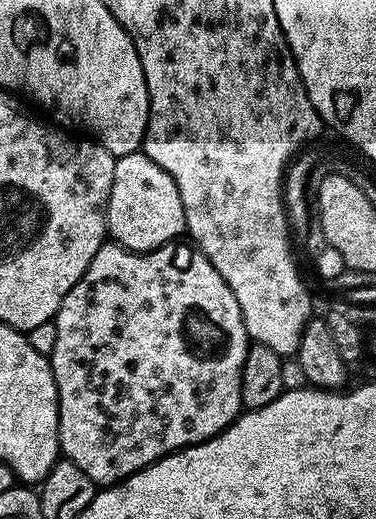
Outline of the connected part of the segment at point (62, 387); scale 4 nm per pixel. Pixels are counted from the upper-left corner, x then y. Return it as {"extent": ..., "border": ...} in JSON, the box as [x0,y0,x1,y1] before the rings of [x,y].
{"extent":[51,242,248,486],"border":[[[105,242],[94,254],[90,266],[74,282],[70,294],[62,298],[62,306],[56,311],[54,323],[58,330],[58,342],[54,342],[51,354],[52,373],[60,399],[60,450],[63,459],[74,462],[86,478],[90,478],[98,486],[119,484],[128,476],[150,468],[156,461],[172,452],[187,450],[190,446],[201,444],[224,432],[236,421],[244,408],[242,402],[242,366],[248,353],[248,331],[242,318],[242,310],[238,310],[238,298],[230,294],[230,286],[210,266],[207,258],[199,248],[191,243],[173,242],[155,248],[153,252],[132,252],[129,248],[115,242]]]}

